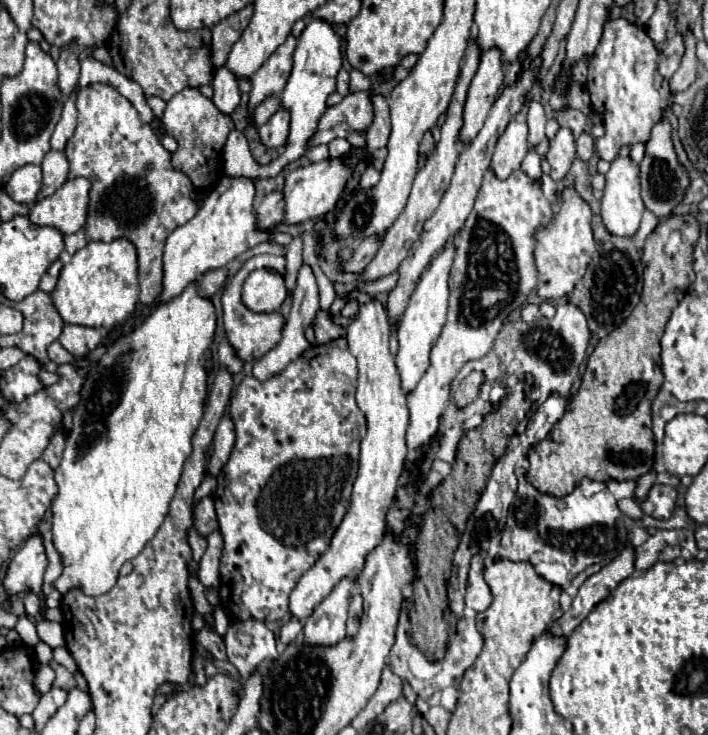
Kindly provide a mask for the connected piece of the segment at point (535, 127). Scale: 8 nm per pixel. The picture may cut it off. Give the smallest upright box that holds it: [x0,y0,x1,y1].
[526,100,546,146]

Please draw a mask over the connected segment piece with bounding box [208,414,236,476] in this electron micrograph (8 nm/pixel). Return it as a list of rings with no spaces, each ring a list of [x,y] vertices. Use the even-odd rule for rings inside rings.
[[[226,414],[218,428],[216,428],[216,434],[214,434],[214,454],[210,458],[210,464],[208,464],[208,472],[212,476],[218,476],[222,466],[228,462],[228,456],[234,448],[234,442],[236,442],[236,434],[234,434],[234,422],[232,418]]]

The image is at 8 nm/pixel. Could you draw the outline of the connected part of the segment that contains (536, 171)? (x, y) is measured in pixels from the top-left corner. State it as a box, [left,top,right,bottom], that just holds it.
[520,150,542,178]

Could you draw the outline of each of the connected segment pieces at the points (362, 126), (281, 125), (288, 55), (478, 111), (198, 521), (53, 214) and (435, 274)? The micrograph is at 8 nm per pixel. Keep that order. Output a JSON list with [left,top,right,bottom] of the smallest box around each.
[[308,92,372,148],[258,108,290,148],[250,36,296,110],[460,48,504,144],[194,498,218,536],[30,180,88,234],[396,244,456,392]]

